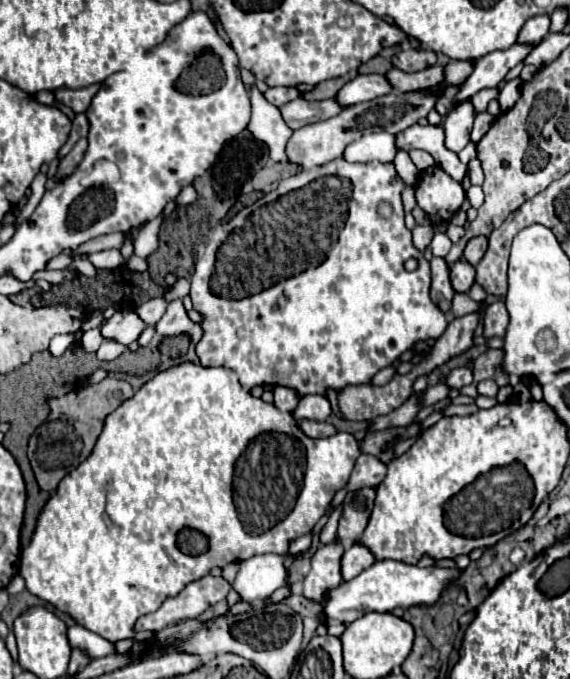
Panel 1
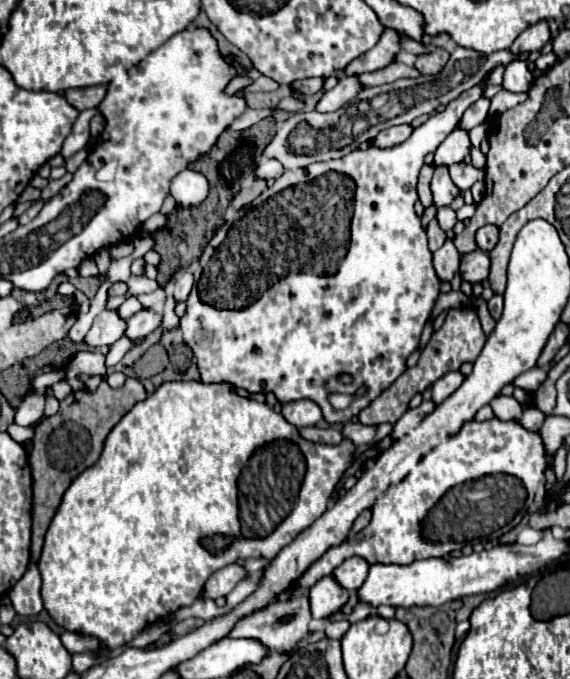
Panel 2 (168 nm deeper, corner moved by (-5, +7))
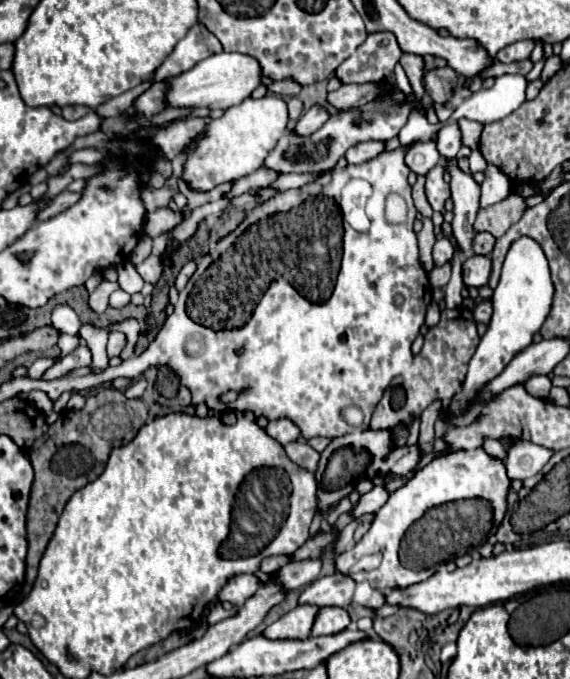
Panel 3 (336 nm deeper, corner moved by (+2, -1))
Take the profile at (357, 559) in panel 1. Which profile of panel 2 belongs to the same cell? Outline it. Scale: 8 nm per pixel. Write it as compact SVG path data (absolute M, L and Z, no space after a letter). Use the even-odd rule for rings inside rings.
M351 557L351 559L343 561L331 575L347 591L357 591L363 585L363 581L365 581L367 571L369 571L369 565L367 565L365 559Z

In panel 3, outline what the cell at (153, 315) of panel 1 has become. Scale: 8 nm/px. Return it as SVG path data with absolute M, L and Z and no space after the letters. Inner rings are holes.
M118 331L110 333L110 337L108 337L108 357L120 355L124 345L126 345L126 335L124 333L118 333Z

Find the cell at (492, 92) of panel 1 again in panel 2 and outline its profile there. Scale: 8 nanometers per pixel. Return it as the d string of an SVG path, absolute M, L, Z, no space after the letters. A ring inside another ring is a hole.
M481 97L479 101L475 101L475 103L463 113L463 117L461 117L461 121L459 121L457 127L463 129L463 131L471 131L473 127L477 127L477 125L481 125L481 123L485 121L487 111L489 111L489 99Z

